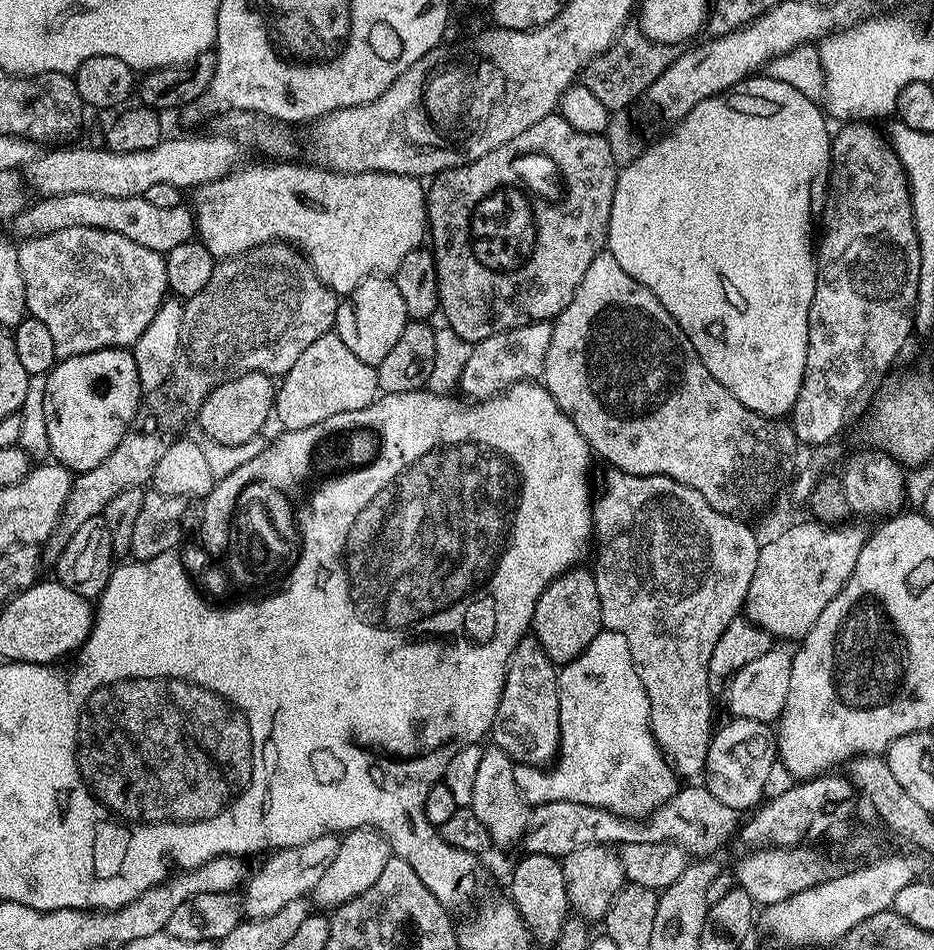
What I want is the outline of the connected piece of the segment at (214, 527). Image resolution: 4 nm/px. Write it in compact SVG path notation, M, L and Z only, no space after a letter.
M306 426L306 430L281 431L280 437L273 444L268 444L264 449L253 451L250 462L238 466L226 478L216 480L212 485L210 494L203 497L204 504L204 544L208 548L227 549L228 537L232 526L232 514L236 511L236 503L246 490L248 480L256 480L256 476L264 476L267 480L276 480L276 484L293 484L304 476L304 467L308 465L308 448L312 448L312 440L322 435L322 430L314 426Z

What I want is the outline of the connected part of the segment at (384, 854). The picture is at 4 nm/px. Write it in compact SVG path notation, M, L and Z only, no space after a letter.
M355 828L343 833L330 866L326 866L322 870L322 876L318 878L318 882L311 890L311 903L315 907L317 904L320 907L317 909L320 910L335 910L340 905L350 902L350 898L362 894L365 890L370 890L370 886L374 886L374 881L382 874L383 867L390 859L393 859L392 847L377 828Z

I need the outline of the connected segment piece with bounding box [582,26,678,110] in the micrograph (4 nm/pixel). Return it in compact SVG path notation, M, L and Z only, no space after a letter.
M628 26L620 33L624 44L614 41L601 56L595 56L582 73L582 82L610 110L628 110L636 99L643 97L665 70L676 61L678 52L673 45L656 44L646 38L639 27Z

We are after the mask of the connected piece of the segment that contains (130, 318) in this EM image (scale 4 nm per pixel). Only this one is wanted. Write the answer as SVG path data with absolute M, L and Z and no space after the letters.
M58 230L54 234L25 239L19 250L22 278L26 282L28 316L38 318L38 322L50 330L60 360L103 348L131 349L169 295L164 256L110 230Z

